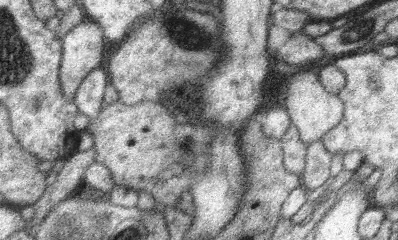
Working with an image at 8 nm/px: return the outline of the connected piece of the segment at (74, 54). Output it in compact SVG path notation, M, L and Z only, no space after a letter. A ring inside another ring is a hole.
M89 17L67 31L61 37L61 67L59 67L59 89L67 101L73 101L81 81L89 71L101 67L103 53L103 29Z

